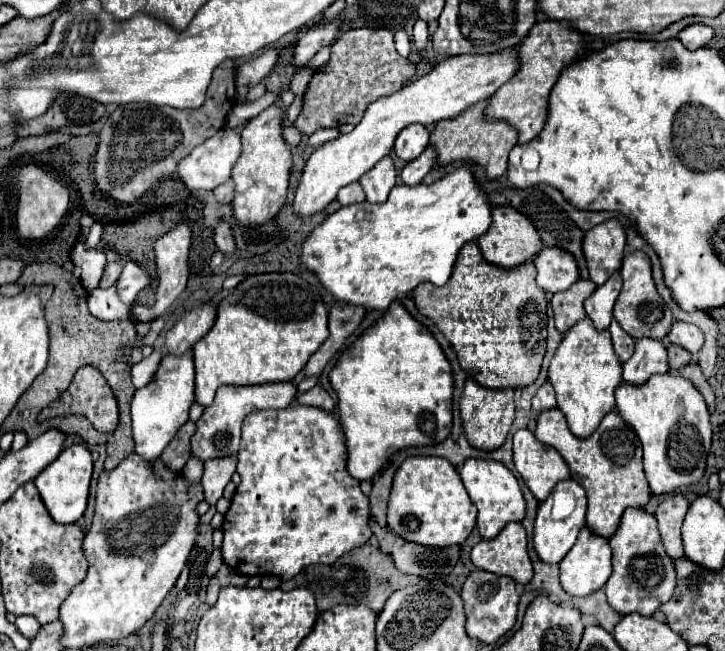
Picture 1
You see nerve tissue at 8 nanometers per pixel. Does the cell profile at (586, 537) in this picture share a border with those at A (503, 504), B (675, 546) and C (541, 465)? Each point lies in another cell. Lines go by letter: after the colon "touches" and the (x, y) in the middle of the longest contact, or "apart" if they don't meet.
A: apart
B: apart
C: apart

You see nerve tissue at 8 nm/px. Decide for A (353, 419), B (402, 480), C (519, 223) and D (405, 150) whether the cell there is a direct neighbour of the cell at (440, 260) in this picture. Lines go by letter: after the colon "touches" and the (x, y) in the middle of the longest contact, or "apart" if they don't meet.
A: touches (390, 304)
B: apart
C: touches (489, 225)
D: apart

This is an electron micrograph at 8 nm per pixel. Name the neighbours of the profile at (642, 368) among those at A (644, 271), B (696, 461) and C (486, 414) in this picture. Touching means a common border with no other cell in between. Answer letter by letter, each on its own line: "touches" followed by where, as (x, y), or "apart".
A: touches (651, 337)
B: touches (646, 380)
C: apart

